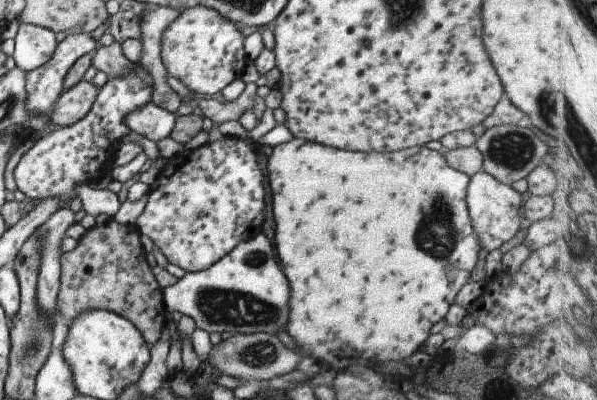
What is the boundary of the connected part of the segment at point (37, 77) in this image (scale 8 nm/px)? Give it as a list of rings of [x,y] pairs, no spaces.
[[[77,33],[76,35],[66,35],[62,41],[56,44],[50,59],[43,63],[40,67],[33,69],[26,73],[26,77],[24,77],[24,91],[26,91],[26,105],[24,105],[24,109],[26,109],[26,113],[28,113],[28,117],[30,119],[41,120],[37,119],[37,117],[42,117],[42,115],[47,115],[47,112],[50,110],[50,107],[53,103],[58,99],[58,96],[64,91],[62,87],[64,87],[64,76],[68,73],[68,69],[78,57],[84,55],[86,53],[93,53],[94,49],[96,49],[96,39],[92,39],[89,33]]]

